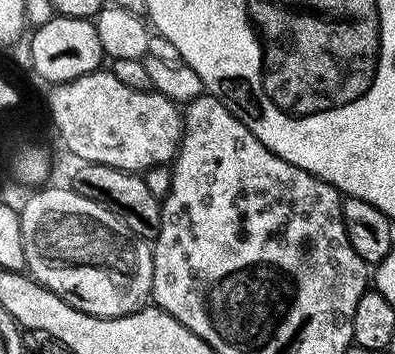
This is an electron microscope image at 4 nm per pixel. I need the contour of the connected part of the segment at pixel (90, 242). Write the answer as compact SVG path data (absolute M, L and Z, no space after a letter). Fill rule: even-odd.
M74 188L46 189L32 192L35 194L17 213L21 239L25 243L26 272L77 311L94 317L124 317L148 308L155 270L152 242L138 237L124 221L113 215L113 211L101 207L101 203L93 199L85 199L85 195L75 192Z

